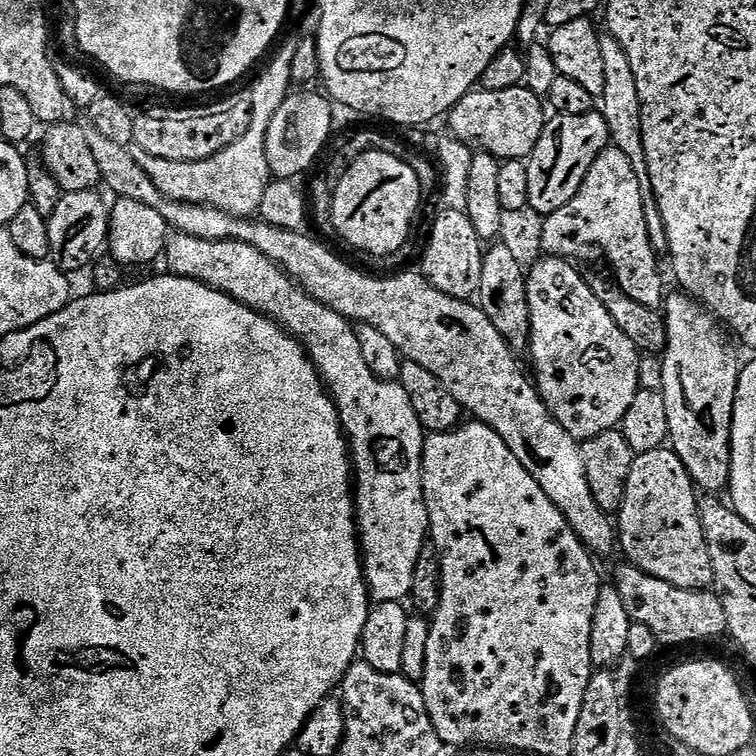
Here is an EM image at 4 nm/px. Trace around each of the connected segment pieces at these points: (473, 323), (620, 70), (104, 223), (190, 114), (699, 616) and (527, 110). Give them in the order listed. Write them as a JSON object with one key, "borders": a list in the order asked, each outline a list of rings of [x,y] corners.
{"borders":[[[[93,131],[88,141],[94,150],[94,158],[100,167],[101,181],[113,192],[116,198],[134,198],[134,202],[146,202],[146,206],[154,206],[162,218],[173,229],[184,234],[201,236],[204,240],[237,240],[246,246],[254,246],[258,254],[270,258],[279,268],[283,268],[295,283],[299,284],[309,296],[313,296],[318,302],[322,302],[327,308],[333,308],[339,316],[344,316],[349,322],[356,324],[369,324],[374,326],[385,338],[390,338],[394,346],[399,350],[401,357],[410,362],[418,362],[430,374],[435,374],[443,382],[450,394],[458,398],[458,402],[464,407],[469,417],[475,418],[481,424],[489,424],[493,430],[510,446],[514,458],[530,470],[530,478],[546,490],[546,498],[558,506],[558,510],[566,518],[568,525],[574,530],[574,534],[581,540],[584,547],[597,557],[608,556],[618,544],[618,528],[613,517],[594,502],[594,494],[590,494],[590,482],[586,482],[586,466],[580,453],[580,444],[558,423],[552,416],[552,411],[547,408],[546,402],[540,396],[537,385],[526,373],[520,369],[517,353],[508,344],[506,338],[498,332],[497,327],[490,322],[482,308],[467,299],[451,297],[444,294],[432,285],[419,271],[400,272],[397,276],[367,276],[359,272],[352,264],[347,264],[340,256],[335,256],[324,244],[319,244],[312,236],[307,236],[307,231],[286,230],[278,226],[270,226],[265,220],[235,216],[221,208],[212,208],[208,204],[186,204],[179,200],[172,200],[134,162],[132,148],[116,144],[102,133]]],[[[610,34],[603,35],[600,40],[602,60],[605,67],[605,85],[600,97],[600,111],[606,118],[611,132],[613,147],[622,150],[629,158],[634,172],[638,174],[639,184],[643,189],[651,187],[649,166],[646,160],[645,143],[642,142],[641,99],[638,98],[638,86],[634,79],[630,60],[621,44]]],[[[99,191],[64,192],[60,201],[51,205],[47,213],[50,230],[51,261],[59,264],[65,272],[75,274],[84,268],[96,255],[105,251],[108,243],[109,201],[99,196]]],[[[248,94],[228,96],[197,108],[152,108],[135,117],[131,143],[146,150],[146,154],[154,154],[154,158],[170,158],[170,162],[202,162],[238,142],[250,124],[251,98]]],[[[624,562],[617,570],[614,587],[622,602],[626,602],[626,610],[633,622],[650,626],[661,645],[696,644],[699,640],[712,640],[727,633],[726,610],[722,610],[722,602],[715,591],[679,588],[670,582],[662,582],[662,578],[646,574],[631,562]]],[[[527,86],[510,90],[473,90],[466,93],[447,113],[451,135],[481,152],[489,152],[497,160],[527,161],[538,138],[542,138],[546,123],[545,105]]]]}

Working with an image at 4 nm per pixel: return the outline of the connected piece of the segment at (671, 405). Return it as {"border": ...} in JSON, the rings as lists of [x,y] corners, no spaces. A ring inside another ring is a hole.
{"border":[[[669,291],[662,304],[664,320],[668,323],[668,345],[664,347],[662,353],[664,367],[662,393],[669,418],[668,440],[672,451],[678,454],[682,466],[686,466],[688,477],[692,479],[693,485],[701,493],[720,494],[727,489],[730,478],[732,415],[734,414],[742,360],[736,357],[737,345],[733,343],[729,333],[721,327],[716,317],[687,292],[675,291]]]}

